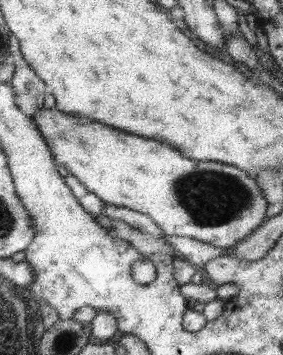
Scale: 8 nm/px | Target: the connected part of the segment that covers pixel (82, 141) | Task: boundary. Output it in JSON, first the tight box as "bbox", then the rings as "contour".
{"bbox":[32,106,266,249],"contour":[[[32,106],[34,125],[37,126],[38,133],[44,138],[46,145],[49,146],[50,153],[53,156],[55,164],[62,165],[69,175],[77,178],[85,188],[96,195],[104,204],[110,204],[116,207],[123,207],[132,211],[139,211],[150,219],[161,229],[164,238],[174,241],[176,237],[189,237],[202,243],[207,243],[219,248],[232,249],[233,245],[240,241],[243,237],[249,235],[256,229],[263,221],[263,215],[266,209],[266,200],[263,198],[262,191],[258,188],[258,179],[249,175],[245,171],[237,169],[236,166],[224,165],[222,162],[215,161],[196,161],[186,158],[179,150],[172,149],[168,145],[162,145],[158,141],[150,141],[150,139],[142,139],[142,137],[134,137],[122,131],[116,131],[112,127],[106,127],[100,123],[96,123],[93,119],[87,117],[76,117],[70,114],[60,113],[60,111],[51,109],[44,109],[44,107],[36,108]]]}

